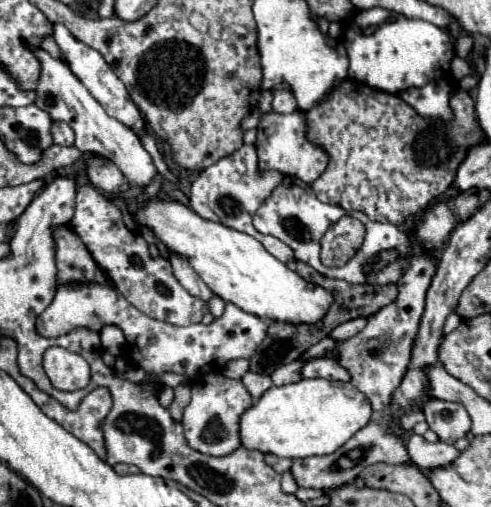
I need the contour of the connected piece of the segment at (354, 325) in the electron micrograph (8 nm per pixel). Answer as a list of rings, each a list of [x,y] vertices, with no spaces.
[[[355,318],[355,320],[349,320],[349,322],[341,324],[341,326],[337,326],[337,328],[331,332],[331,338],[337,340],[337,342],[347,340],[347,338],[359,334],[359,332],[365,328],[365,324],[367,324],[367,318]]]

